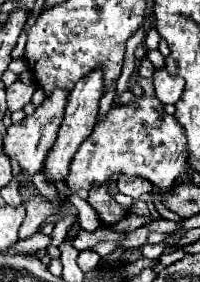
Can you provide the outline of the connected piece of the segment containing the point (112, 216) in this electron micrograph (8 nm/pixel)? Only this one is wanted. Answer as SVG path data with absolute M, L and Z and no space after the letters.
M103 185L103 189L91 189L87 201L89 201L89 205L95 209L95 213L99 215L101 223L107 225L107 227L119 223L119 221L121 221L123 217L127 217L127 213L129 213L129 209L121 207L121 205L113 199L113 195L107 193L107 185Z

